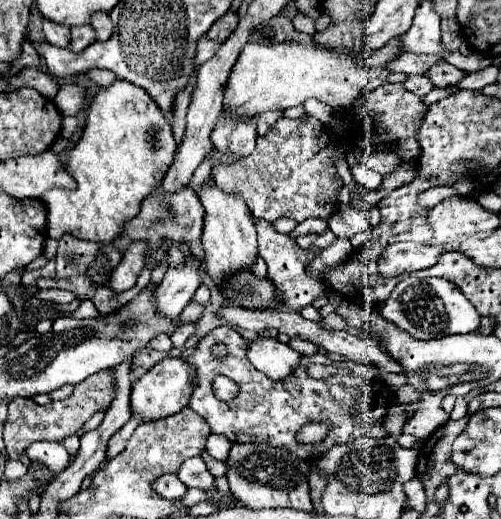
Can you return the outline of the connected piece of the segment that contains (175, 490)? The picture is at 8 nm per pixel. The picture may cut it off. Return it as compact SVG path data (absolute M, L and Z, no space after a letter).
M162 474L152 482L152 490L168 500L180 500L186 494L186 486L178 480L176 474Z

